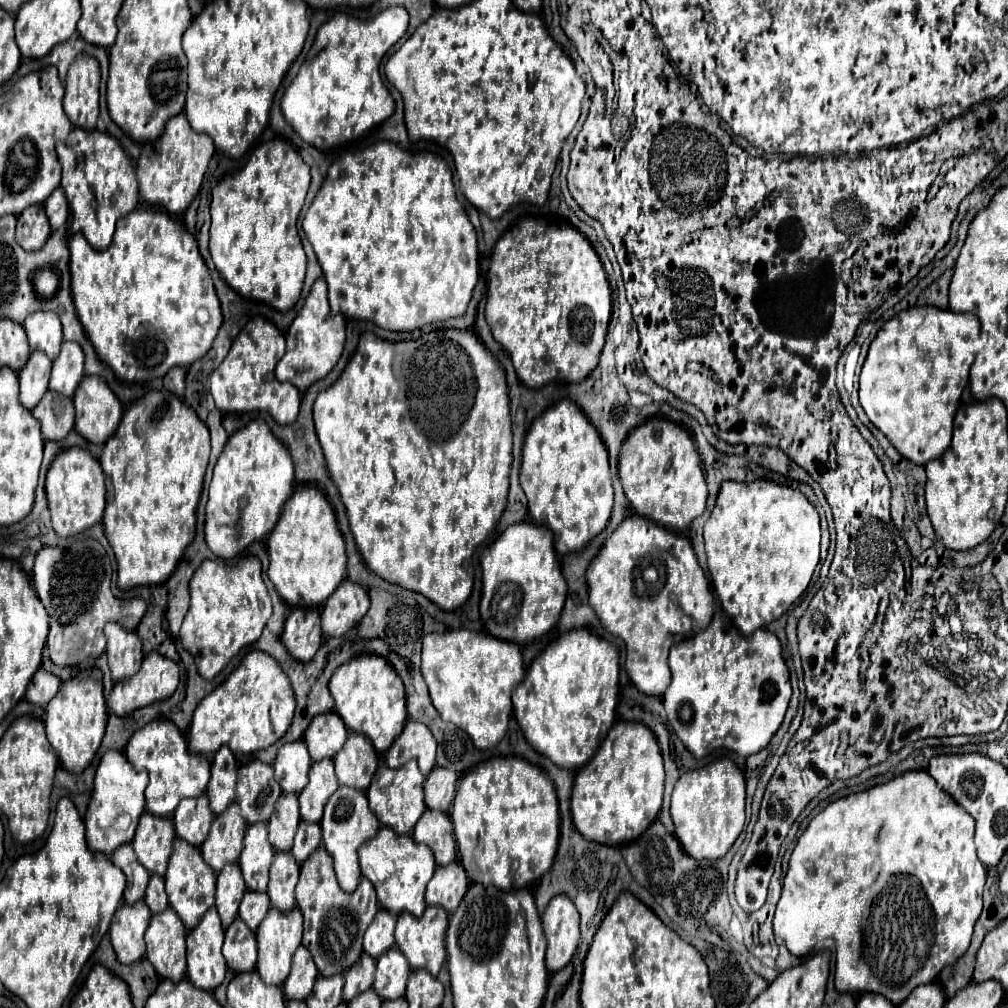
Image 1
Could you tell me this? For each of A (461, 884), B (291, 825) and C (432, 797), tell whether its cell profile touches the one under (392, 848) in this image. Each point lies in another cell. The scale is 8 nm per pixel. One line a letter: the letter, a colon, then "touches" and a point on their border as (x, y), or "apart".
A: touches (426, 886)
B: apart
C: apart

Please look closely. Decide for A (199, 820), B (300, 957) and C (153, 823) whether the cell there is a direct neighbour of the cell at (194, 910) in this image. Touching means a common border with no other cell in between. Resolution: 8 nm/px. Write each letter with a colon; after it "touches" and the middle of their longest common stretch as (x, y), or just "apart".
A: touches (187, 842)
B: apart
C: touches (169, 856)

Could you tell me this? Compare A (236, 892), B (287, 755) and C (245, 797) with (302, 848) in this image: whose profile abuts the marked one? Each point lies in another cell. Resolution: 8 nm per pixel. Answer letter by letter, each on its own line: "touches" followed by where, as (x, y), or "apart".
A: apart
B: apart
C: apart

